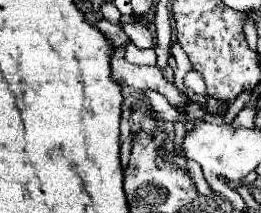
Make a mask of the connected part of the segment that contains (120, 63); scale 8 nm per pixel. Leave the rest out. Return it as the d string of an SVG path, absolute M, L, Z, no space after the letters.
M125 46L113 48L111 70L113 70L113 80L117 84L127 84L127 86L137 88L137 90L145 90L145 88L159 90L169 100L169 104L179 106L179 108L185 106L183 96L179 94L179 90L175 88L175 84L169 82L163 76L161 68L159 66L137 66L137 64L127 62L127 58L125 58Z

